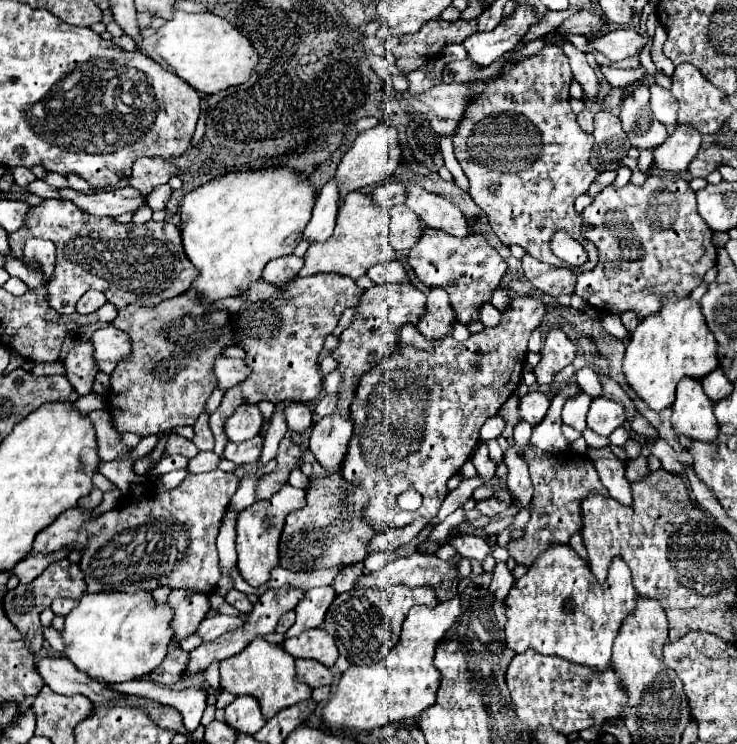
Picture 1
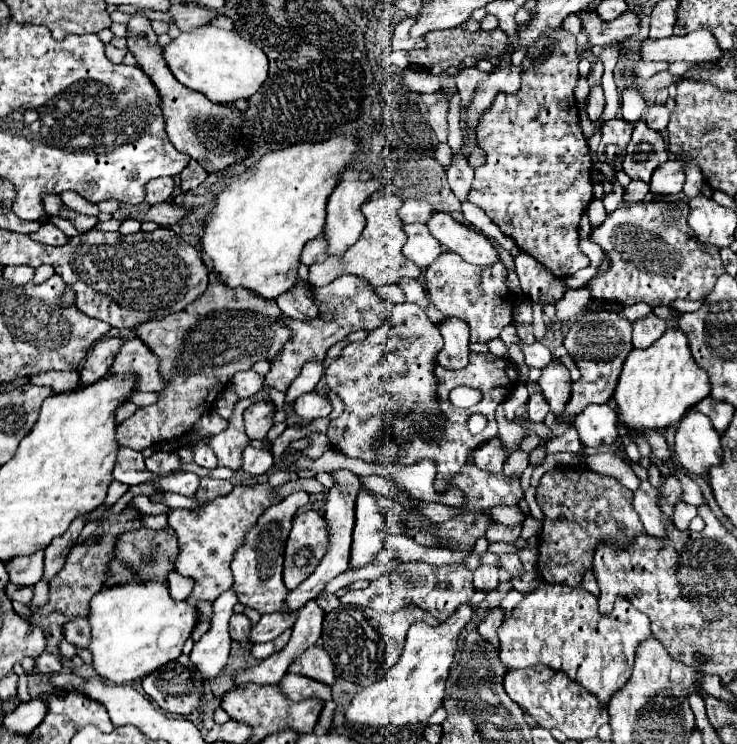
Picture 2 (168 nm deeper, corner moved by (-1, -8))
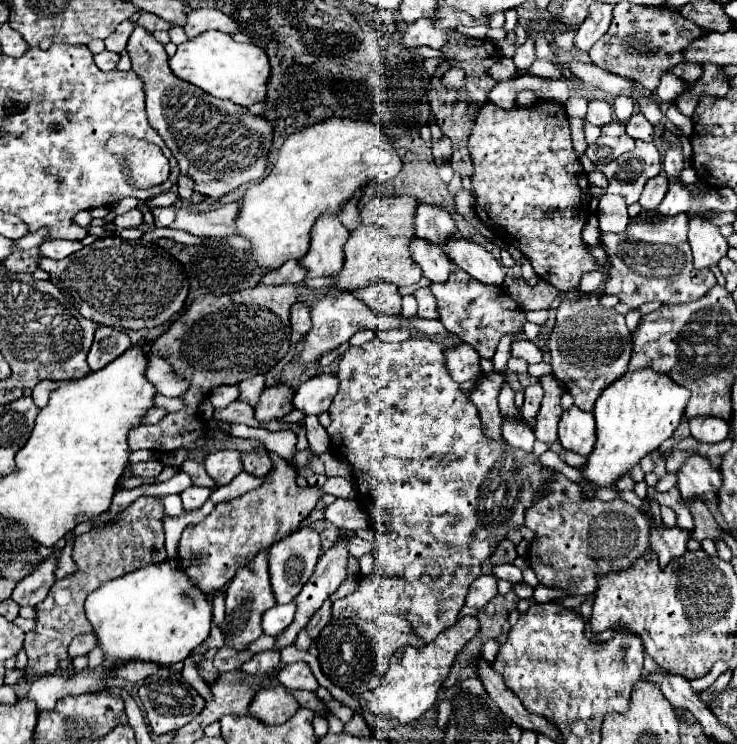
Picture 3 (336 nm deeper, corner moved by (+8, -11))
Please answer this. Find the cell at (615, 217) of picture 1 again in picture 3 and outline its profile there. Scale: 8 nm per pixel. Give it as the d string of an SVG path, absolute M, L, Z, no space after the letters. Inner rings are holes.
M688 214L658 220L632 220L620 234L602 234L600 242L610 262L604 292L618 296L620 302L630 308L648 302L682 304L702 298L716 284L716 278L708 268L696 270L692 266L692 252L686 234Z

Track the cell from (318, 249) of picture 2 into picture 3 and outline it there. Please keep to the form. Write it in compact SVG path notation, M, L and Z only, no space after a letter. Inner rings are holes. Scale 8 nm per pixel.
M290 260L290 262L284 262L276 272L266 274L262 278L262 284L288 284L288 282L296 284L296 282L302 282L306 274L308 272L304 270L304 266L300 266L300 262Z

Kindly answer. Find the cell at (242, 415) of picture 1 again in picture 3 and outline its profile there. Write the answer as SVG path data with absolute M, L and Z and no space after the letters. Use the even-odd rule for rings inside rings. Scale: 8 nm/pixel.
M272 386L260 394L260 402L254 406L254 418L258 422L270 422L286 416L292 410L294 392L288 386Z

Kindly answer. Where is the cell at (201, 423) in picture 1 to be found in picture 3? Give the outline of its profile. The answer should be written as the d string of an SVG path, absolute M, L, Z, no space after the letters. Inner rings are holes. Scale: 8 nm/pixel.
M192 458L184 460L184 464L182 464L180 470L184 470L184 472L192 478L192 484L194 484L194 486L206 486L206 488L214 488L214 486L216 486L214 478L208 476L204 464L198 462L198 460L192 460Z

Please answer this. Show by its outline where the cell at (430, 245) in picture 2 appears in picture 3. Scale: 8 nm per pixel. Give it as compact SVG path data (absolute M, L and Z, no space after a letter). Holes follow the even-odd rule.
M414 236L410 244L410 252L412 252L412 260L422 268L424 276L430 282L444 282L448 278L452 264L448 256L444 256L438 244Z

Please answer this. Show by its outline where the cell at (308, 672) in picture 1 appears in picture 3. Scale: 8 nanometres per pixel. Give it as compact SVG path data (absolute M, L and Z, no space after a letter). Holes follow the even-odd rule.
M276 684L256 694L256 700L248 710L248 714L256 716L258 720L264 720L266 724L282 724L298 710L300 710L298 700L284 686Z

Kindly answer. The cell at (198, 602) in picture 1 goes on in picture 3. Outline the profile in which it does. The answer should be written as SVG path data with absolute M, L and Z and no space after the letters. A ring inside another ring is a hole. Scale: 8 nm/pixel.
M268 452L274 462L274 472L268 480L234 500L216 504L216 508L198 524L186 526L178 544L180 562L186 568L188 578L206 594L218 594L234 576L234 570L248 564L260 548L270 548L276 540L296 530L300 522L312 512L320 496L328 493L336 498L351 499L355 495L355 483L351 477L330 477L321 488L300 488L296 484L296 472L274 452Z

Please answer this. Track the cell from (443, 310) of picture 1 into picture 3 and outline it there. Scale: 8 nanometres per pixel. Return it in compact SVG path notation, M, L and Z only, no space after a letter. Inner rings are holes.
M466 342L446 348L444 358L446 358L446 370L454 382L470 380L482 372L478 366L480 358L476 356L476 350L472 346L468 346Z

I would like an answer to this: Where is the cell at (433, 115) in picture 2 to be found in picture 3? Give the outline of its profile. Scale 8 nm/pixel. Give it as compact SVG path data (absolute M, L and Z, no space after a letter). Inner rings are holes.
M442 136L440 140L436 140L436 142L432 144L432 154L434 154L436 160L442 158L442 156L450 156L450 154L452 154L452 150L450 150L450 140L448 140L446 136Z

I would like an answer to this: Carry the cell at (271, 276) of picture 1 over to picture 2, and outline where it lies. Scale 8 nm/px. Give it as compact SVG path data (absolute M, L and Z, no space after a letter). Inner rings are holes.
M303 279L297 281L297 287L293 291L279 295L275 299L275 303L283 311L283 315L287 315L291 319L305 321L305 319L313 319L319 315L319 309L309 299L309 289L307 289L307 283Z

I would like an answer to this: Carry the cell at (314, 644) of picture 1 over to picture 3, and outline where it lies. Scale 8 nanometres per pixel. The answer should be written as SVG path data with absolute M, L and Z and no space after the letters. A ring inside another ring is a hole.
M306 662L288 664L278 672L278 682L290 690L318 690L318 682Z

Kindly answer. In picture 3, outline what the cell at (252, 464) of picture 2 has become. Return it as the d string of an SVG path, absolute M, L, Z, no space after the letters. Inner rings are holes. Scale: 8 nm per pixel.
M248 452L242 456L242 466L248 474L254 476L264 476L268 474L268 470L272 468L272 462L268 458L268 454L256 454L256 452Z

